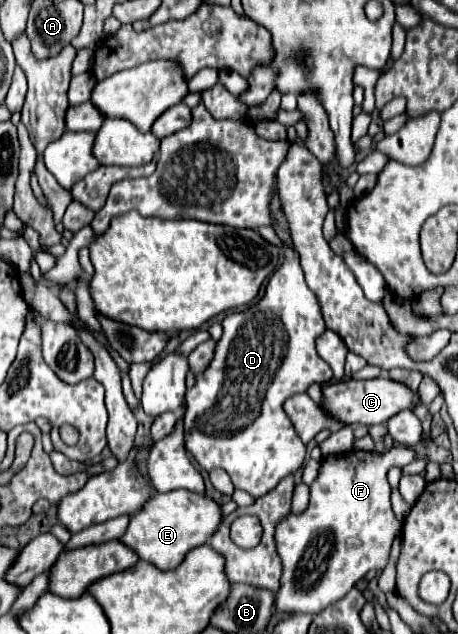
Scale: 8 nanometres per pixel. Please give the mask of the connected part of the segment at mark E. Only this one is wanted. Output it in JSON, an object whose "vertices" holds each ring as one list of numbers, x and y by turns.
{"vertices":[[187,489,171,493,155,493,143,511,129,521,127,533,121,537,141,559,153,563,159,569,175,569,187,555,187,551,205,545,223,521,221,505,207,495,199,495]]}

